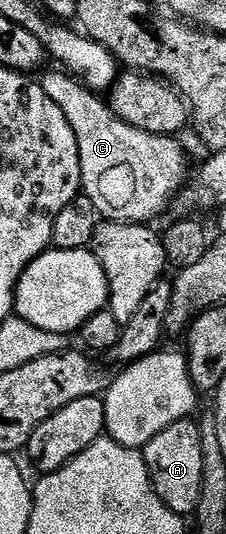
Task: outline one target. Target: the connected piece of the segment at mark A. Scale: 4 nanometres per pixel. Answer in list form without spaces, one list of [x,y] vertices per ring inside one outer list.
[[[187,418],[172,422],[172,426],[160,430],[160,434],[156,434],[156,438],[152,438],[152,442],[141,449],[141,454],[148,466],[148,478],[160,502],[164,502],[164,506],[168,506],[168,510],[177,516],[193,517],[203,481],[203,447],[199,421]]]

